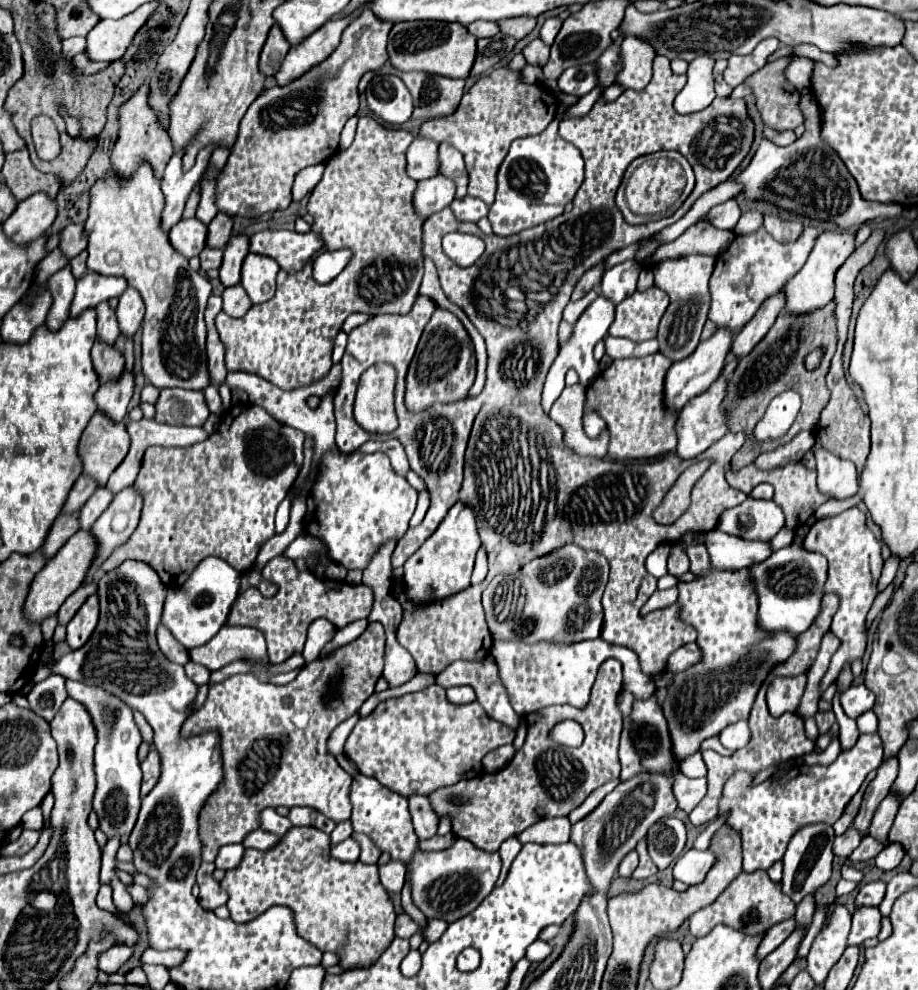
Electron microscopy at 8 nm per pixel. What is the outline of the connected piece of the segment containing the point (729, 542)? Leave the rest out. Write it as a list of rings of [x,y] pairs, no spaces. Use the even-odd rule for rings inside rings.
[[[712,530],[706,536],[706,548],[712,558],[714,568],[748,568],[764,562],[772,554],[772,544],[762,540],[744,540],[722,534],[720,530]]]

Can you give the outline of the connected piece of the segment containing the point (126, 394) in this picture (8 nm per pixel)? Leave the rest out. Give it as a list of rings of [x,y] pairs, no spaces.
[[[122,370],[122,374],[116,380],[110,380],[98,388],[96,392],[98,410],[104,410],[106,416],[112,416],[112,420],[122,420],[128,412],[132,394],[134,394],[134,374]]]

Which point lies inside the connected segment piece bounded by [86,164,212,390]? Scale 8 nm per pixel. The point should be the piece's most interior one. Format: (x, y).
(125, 218)

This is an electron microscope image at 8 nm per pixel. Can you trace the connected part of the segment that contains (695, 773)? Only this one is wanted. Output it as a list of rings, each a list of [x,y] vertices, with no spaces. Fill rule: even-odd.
[[[696,752],[688,760],[684,760],[682,772],[684,772],[686,778],[702,778],[702,776],[706,776],[706,764],[704,764],[700,752]]]

